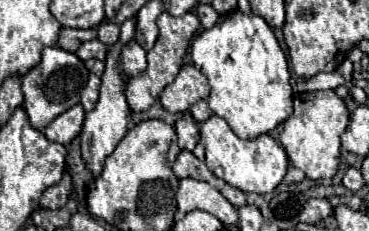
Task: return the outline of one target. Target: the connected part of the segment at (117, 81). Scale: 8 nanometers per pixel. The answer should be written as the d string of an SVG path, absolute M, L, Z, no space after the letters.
M129 18L121 24L121 38L119 42L109 50L109 56L107 56L107 62L105 62L105 74L101 76L101 96L99 96L99 102L97 106L87 112L85 116L85 122L83 122L83 130L79 134L81 138L81 156L85 160L85 168L87 172L97 178L103 170L103 164L107 160L107 156L117 148L117 144L121 142L121 138L127 134L127 114L129 114L129 106L125 102L125 96L123 96L123 78L121 78L121 72L119 72L119 50L123 48L123 44L127 44L135 34L135 18Z

